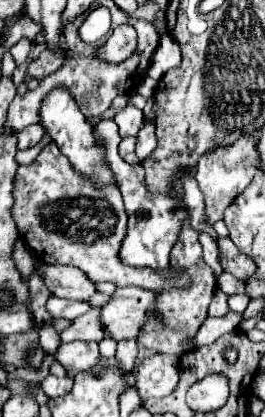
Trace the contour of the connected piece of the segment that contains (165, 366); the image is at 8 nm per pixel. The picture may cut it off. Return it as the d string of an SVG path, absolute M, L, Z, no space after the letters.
M154 354L144 358L136 370L136 388L142 400L170 396L178 386L178 358Z

